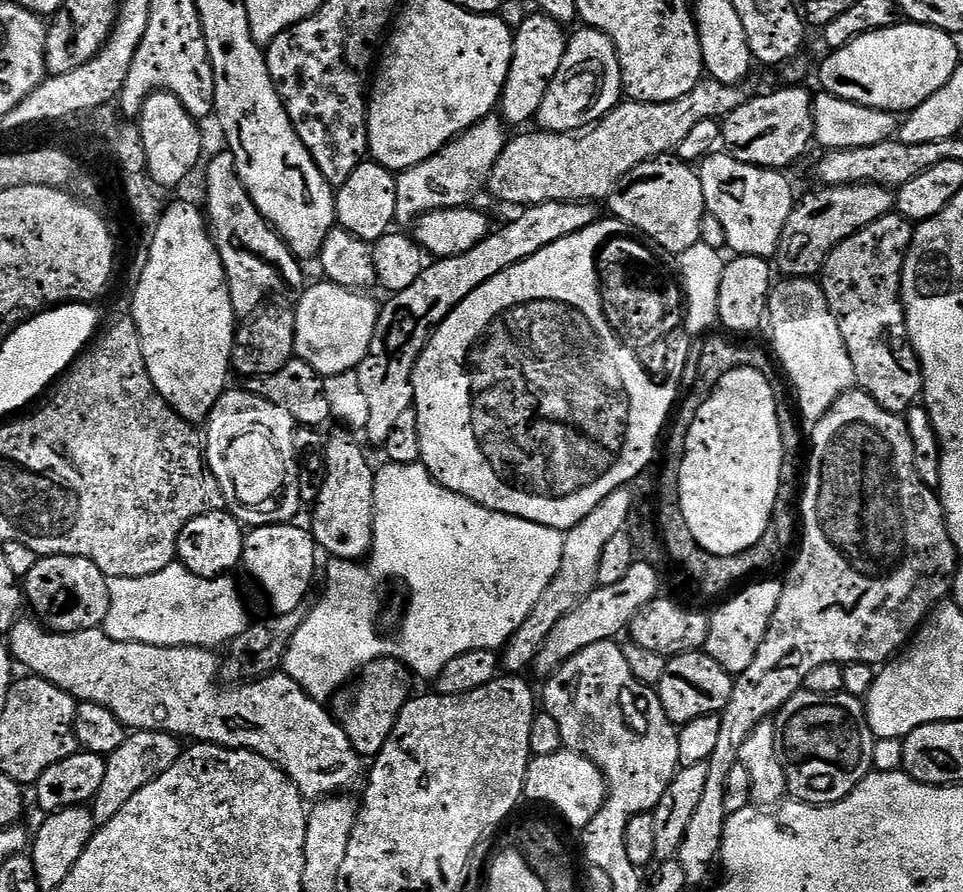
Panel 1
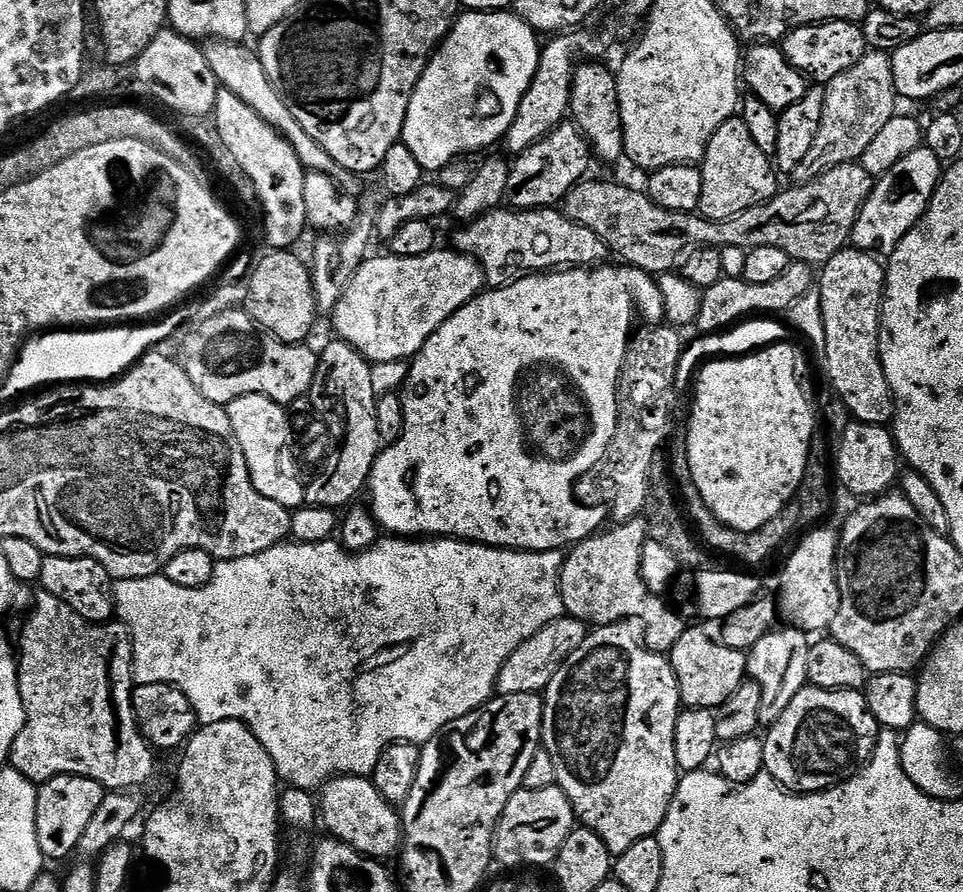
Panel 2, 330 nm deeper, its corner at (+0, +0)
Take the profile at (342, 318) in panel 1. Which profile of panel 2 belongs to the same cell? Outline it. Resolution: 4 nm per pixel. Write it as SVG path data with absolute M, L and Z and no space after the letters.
M433 250L418 258L402 258L385 254L365 259L348 283L336 307L330 313L332 328L337 337L354 346L373 365L407 361L422 350L422 346L455 312L462 310L481 292L485 291L484 272L470 256L455 250Z

